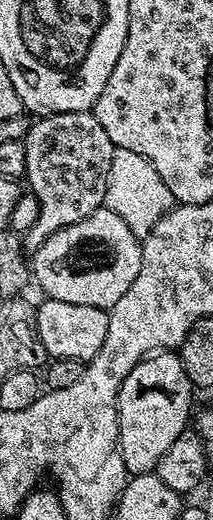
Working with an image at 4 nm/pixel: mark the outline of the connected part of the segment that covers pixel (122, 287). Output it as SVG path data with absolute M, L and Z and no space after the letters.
M105 206L96 209L88 218L76 222L72 226L64 226L56 230L40 246L32 256L32 276L38 279L40 287L46 291L45 295L60 302L76 302L79 306L96 306L109 309L120 302L120 297L128 291L128 286L136 282L136 274L140 274L142 261L142 245L139 237L128 230L124 218L120 218L111 208Z

